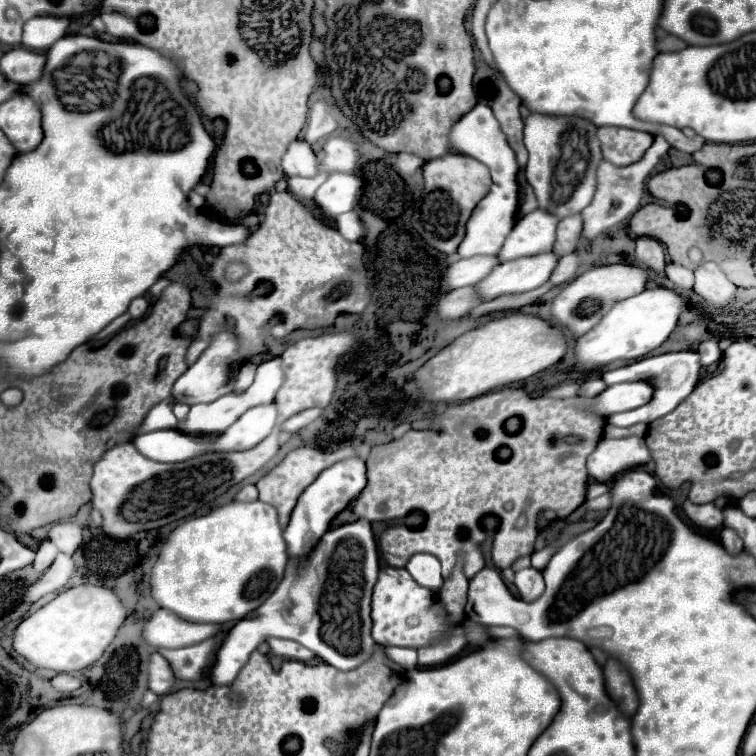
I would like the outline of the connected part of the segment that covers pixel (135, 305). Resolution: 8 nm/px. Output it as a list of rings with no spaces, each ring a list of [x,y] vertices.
[[[138,297],[138,299],[134,299],[132,303],[130,303],[130,307],[128,307],[128,313],[134,317],[134,319],[138,319],[138,317],[142,317],[144,315],[144,311],[148,309],[148,301],[144,299],[144,297]]]

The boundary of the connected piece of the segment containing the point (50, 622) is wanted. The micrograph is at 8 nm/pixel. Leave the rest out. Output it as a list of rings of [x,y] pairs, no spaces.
[[[80,585],[60,593],[48,605],[22,619],[14,631],[12,647],[34,667],[52,669],[56,673],[72,673],[100,659],[124,619],[126,609],[110,589]]]

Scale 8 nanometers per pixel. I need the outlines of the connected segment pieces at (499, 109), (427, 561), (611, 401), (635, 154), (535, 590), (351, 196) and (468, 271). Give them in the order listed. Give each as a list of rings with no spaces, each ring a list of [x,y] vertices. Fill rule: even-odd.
[[[500,77],[500,95],[492,105],[492,111],[494,111],[494,117],[500,121],[500,127],[502,127],[504,135],[508,137],[508,143],[512,145],[520,167],[524,167],[528,155],[526,155],[526,147],[522,143],[522,127],[524,127],[524,123],[520,119],[518,107],[520,107],[518,95],[512,93],[510,87],[506,87],[506,83]]]
[[[428,553],[412,555],[408,565],[406,565],[406,571],[412,575],[412,579],[418,585],[424,585],[432,591],[440,589],[442,583],[444,583],[442,575],[440,575],[440,561],[434,555],[428,555]]]
[[[640,381],[640,383],[618,383],[618,385],[606,387],[600,395],[596,395],[592,399],[592,405],[588,405],[588,409],[592,413],[600,413],[606,419],[614,413],[636,409],[636,407],[648,403],[650,397],[652,397],[650,383],[644,383],[644,381]]]
[[[600,127],[596,135],[604,159],[616,165],[630,165],[640,159],[654,139],[650,133],[624,127]]]
[[[528,567],[528,569],[520,569],[516,571],[514,575],[514,583],[520,591],[520,597],[524,601],[534,601],[542,595],[544,591],[544,579],[542,579],[542,573],[534,567]]]
[[[332,173],[324,185],[314,195],[322,217],[326,221],[336,221],[338,215],[352,211],[356,205],[356,193],[362,187],[362,179],[352,173]]]
[[[470,257],[460,259],[446,267],[446,273],[440,277],[440,291],[452,291],[458,287],[474,285],[484,279],[498,265],[496,257]]]

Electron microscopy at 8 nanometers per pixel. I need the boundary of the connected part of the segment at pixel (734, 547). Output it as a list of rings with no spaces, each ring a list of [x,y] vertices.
[[[724,527],[720,531],[720,539],[722,539],[722,545],[724,549],[730,553],[730,555],[738,555],[742,551],[742,539],[728,527]]]

